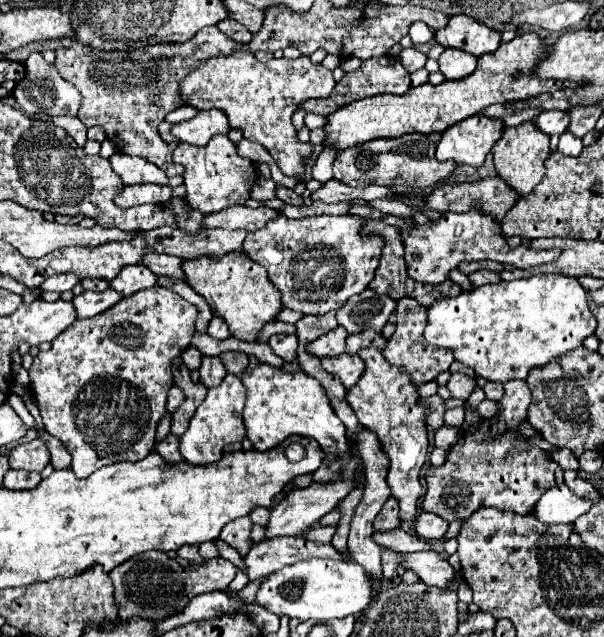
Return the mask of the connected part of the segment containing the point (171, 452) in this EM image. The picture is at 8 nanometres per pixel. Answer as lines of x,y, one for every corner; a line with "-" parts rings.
167,434
163,440
159,440
155,444
155,452
161,454
165,460
171,462
179,462
183,456
179,456
179,436
175,434

